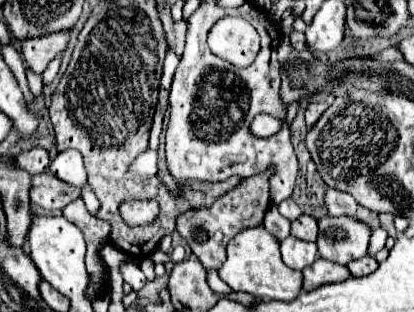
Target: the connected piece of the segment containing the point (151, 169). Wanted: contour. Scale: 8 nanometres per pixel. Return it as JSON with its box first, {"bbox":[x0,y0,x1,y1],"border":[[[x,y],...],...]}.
{"bbox":[131,150,159,176],"border":[[[147,150],[143,156],[137,156],[137,162],[133,162],[131,170],[133,174],[141,174],[141,176],[157,176],[159,166],[157,166],[157,152]]]}

